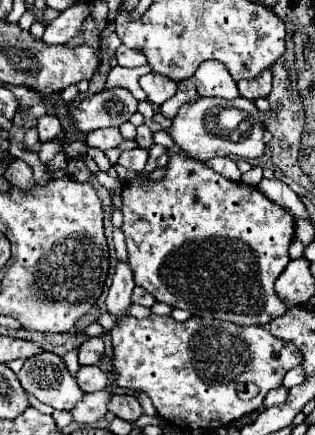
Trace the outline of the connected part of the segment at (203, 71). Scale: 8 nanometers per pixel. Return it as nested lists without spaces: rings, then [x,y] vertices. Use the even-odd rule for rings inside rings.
[[[219,61],[201,63],[193,77],[185,79],[185,81],[179,81],[177,85],[179,85],[177,93],[169,101],[165,101],[165,105],[161,105],[161,113],[167,119],[171,119],[173,113],[177,113],[177,109],[185,101],[191,101],[193,97],[209,95],[209,97],[235,99],[239,95],[237,83],[233,81],[233,77],[225,69],[225,65],[221,65]]]

